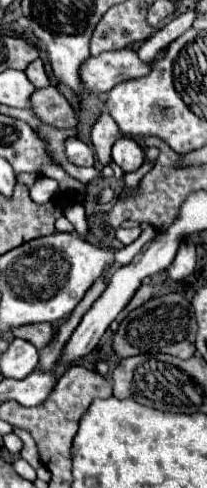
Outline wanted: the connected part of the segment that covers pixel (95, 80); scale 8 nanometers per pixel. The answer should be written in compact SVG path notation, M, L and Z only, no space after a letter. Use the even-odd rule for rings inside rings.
M131 49L121 51L107 51L97 57L89 57L81 65L81 81L87 91L97 87L99 91L111 91L115 85L127 79L143 77L151 73L151 67L155 61L159 61L165 55L167 49L161 49L151 63L143 63L139 55Z

